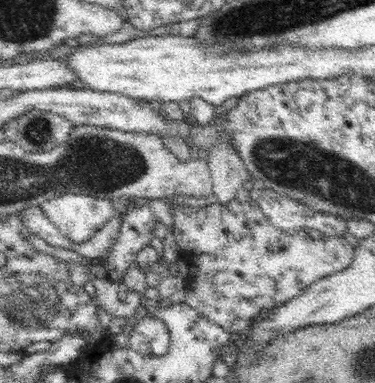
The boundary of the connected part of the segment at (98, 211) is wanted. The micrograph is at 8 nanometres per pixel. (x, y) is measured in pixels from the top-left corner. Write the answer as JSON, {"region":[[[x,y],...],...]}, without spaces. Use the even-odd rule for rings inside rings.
{"region":[[[63,193],[54,199],[42,200],[43,213],[73,243],[91,239],[113,216],[111,200],[77,193]]]}

